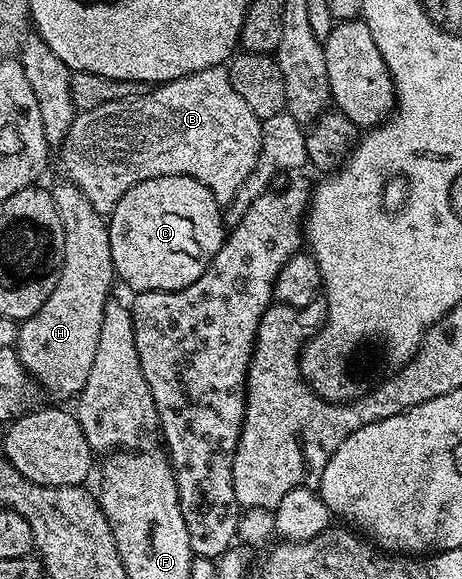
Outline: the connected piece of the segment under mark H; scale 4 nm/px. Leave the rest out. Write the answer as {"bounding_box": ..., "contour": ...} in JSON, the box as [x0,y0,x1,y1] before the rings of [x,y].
{"bounding_box":[16,181,116,401],"contour":[[[61,181],[55,187],[52,187],[52,194],[54,196],[54,204],[56,205],[56,213],[60,217],[60,225],[64,225],[64,257],[62,258],[62,268],[60,269],[60,277],[56,281],[56,289],[52,289],[52,293],[48,297],[48,301],[44,301],[44,305],[40,305],[40,309],[36,313],[32,313],[32,317],[21,320],[18,328],[18,342],[16,350],[18,352],[18,359],[22,363],[22,368],[26,370],[27,375],[34,380],[39,388],[42,387],[50,395],[55,395],[55,400],[66,401],[69,397],[77,396],[78,392],[84,389],[84,385],[88,381],[88,372],[92,370],[92,361],[96,357],[96,344],[100,341],[100,325],[106,316],[106,304],[111,298],[110,286],[116,283],[116,276],[114,274],[114,262],[112,261],[112,249],[110,248],[110,228],[107,220],[104,218],[103,212],[98,211],[86,197],[77,185],[69,181]]]}

